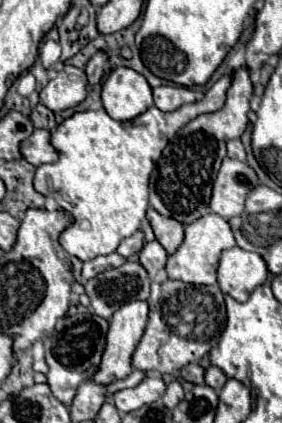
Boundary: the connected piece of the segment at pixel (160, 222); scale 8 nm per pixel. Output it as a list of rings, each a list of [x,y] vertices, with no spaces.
[[[155,209],[147,211],[147,219],[155,231],[155,239],[165,247],[165,251],[167,253],[177,251],[177,247],[183,243],[183,237],[185,237],[183,225],[173,217],[163,217]]]

